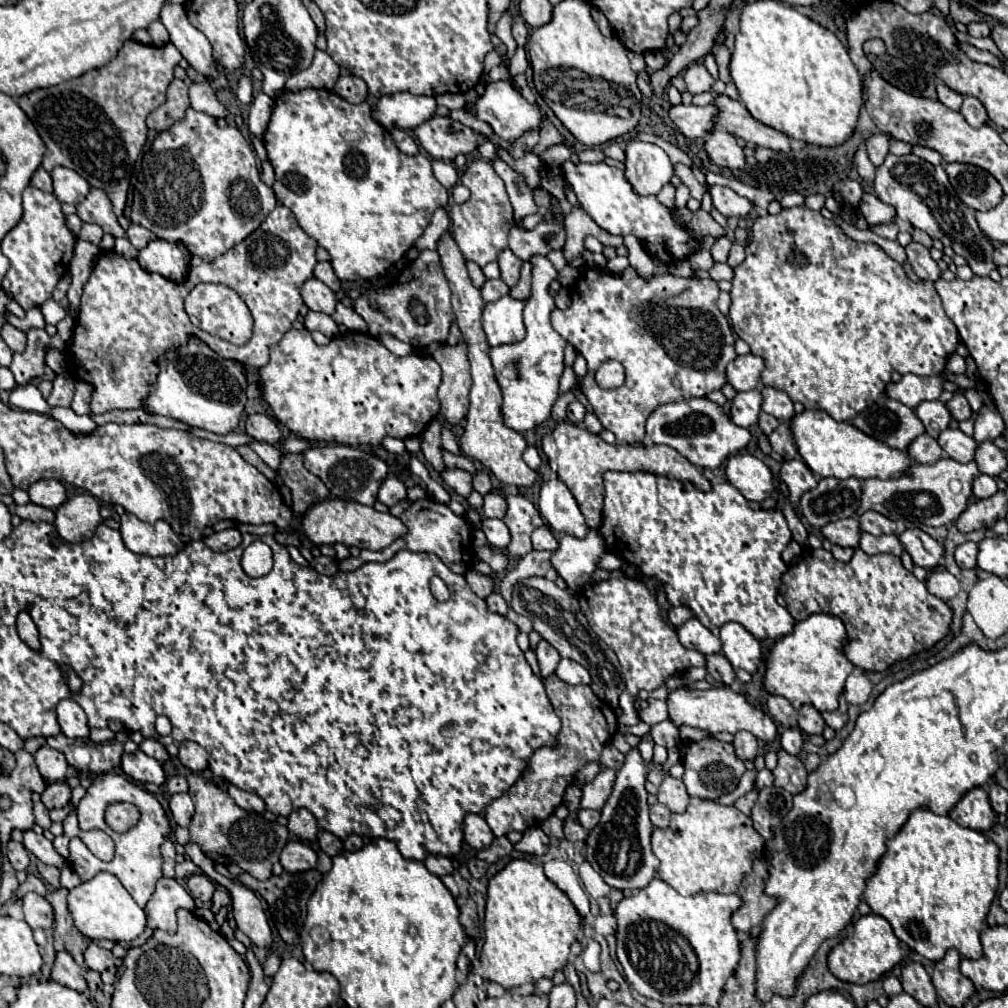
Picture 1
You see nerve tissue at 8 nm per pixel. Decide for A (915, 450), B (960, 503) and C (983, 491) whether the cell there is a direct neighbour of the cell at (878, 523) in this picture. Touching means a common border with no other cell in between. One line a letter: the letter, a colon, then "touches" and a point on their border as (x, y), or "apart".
A: apart
B: touches (879, 513)
C: apart

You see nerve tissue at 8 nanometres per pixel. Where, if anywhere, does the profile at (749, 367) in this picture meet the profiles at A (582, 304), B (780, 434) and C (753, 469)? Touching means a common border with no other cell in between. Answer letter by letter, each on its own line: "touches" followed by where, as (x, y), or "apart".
A: touches (725, 368)
B: apart
C: apart

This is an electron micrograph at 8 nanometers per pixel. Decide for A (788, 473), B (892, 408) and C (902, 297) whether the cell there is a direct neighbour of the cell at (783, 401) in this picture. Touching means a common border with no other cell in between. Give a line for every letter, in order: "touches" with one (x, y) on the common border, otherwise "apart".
A: apart
B: apart
C: touches (779, 389)

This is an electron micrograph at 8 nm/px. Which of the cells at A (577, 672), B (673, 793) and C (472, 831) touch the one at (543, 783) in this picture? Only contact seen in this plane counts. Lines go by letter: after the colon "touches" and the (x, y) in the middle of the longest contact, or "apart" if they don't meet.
A: touches (569, 683)
B: apart
C: touches (488, 825)

